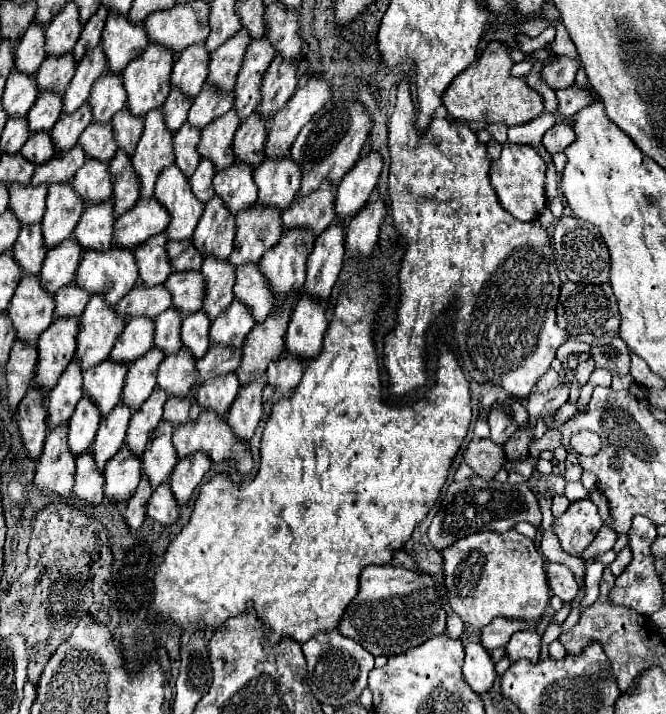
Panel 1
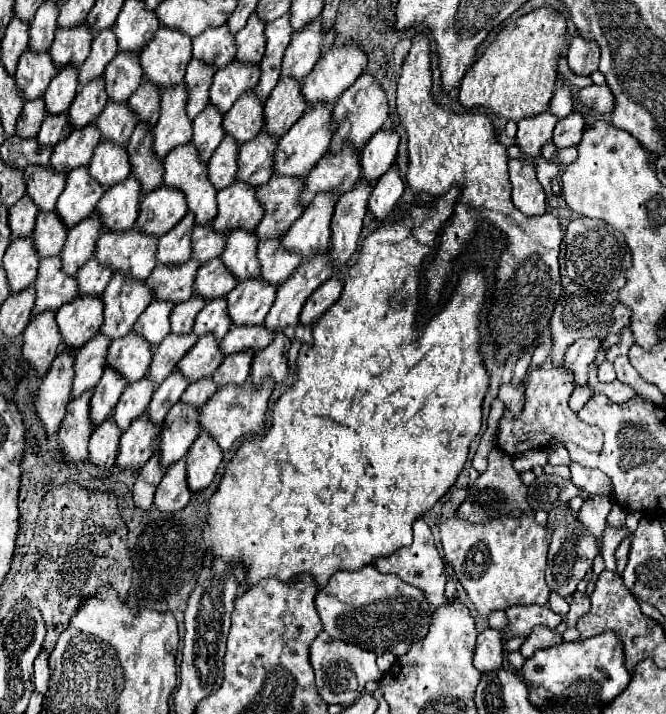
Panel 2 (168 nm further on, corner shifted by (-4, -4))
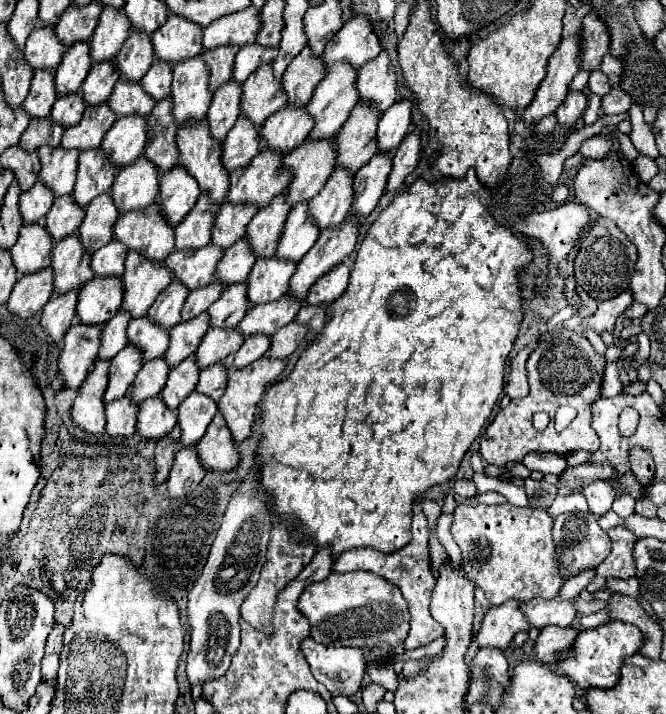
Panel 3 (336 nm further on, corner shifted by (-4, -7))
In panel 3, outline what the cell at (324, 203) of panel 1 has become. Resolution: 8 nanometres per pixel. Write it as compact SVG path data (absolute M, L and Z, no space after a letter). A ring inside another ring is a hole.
M360 100L336 136L338 166L344 166L352 172L366 164L378 150L376 130L380 116L368 106L370 104L362 104Z

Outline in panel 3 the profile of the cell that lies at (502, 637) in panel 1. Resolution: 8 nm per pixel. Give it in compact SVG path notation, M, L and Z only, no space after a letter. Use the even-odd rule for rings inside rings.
M560 596L554 600L528 600L522 604L522 612L528 616L532 628L544 628L550 624L566 628L572 626L578 616L574 600L564 600Z

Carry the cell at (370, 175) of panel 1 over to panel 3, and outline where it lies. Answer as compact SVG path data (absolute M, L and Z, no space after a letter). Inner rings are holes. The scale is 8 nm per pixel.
M398 100L394 102L380 118L378 122L378 146L382 152L394 152L398 144L404 140L408 128L410 128L410 112L412 102L410 100Z

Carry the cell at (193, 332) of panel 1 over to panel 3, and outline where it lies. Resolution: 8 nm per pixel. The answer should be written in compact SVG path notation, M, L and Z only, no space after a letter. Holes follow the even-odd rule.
M246 282L230 284L230 288L222 292L220 300L208 308L210 326L218 326L218 328L238 326L242 316L246 316L248 306L250 304L246 304Z

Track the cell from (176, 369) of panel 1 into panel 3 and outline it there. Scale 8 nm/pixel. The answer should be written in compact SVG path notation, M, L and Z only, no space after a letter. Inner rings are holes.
M210 328L206 336L202 338L198 350L196 350L196 360L202 368L212 366L216 362L222 362L226 356L234 354L244 342L244 336L238 336L238 328Z

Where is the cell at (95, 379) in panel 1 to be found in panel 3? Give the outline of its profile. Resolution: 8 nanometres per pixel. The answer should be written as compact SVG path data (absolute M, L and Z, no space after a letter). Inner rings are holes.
M148 316L130 320L128 324L128 342L138 346L144 352L144 362L156 356L164 356L168 348L168 330L158 328Z

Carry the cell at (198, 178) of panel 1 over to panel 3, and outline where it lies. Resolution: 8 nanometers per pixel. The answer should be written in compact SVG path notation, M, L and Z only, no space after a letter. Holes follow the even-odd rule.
M238 116L234 128L228 132L224 140L224 156L222 162L228 172L250 164L250 160L260 152L260 128Z

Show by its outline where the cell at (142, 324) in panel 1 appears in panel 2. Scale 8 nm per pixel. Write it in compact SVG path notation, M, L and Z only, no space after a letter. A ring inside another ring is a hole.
M152 301L146 311L138 317L134 325L134 333L138 337L144 337L150 345L158 345L168 333L170 333L170 311L174 305L166 301Z

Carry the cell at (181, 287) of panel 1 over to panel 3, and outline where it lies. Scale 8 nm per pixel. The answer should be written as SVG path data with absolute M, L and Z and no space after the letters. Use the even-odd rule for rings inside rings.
M242 238L226 250L224 258L218 262L214 278L218 278L224 284L244 282L254 262L256 262L256 256L254 252L250 252L250 244L246 244L246 238Z

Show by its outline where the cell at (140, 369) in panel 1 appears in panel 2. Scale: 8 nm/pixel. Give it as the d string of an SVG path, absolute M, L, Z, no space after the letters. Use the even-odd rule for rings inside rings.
M170 333L158 347L154 347L152 363L150 363L150 369L148 369L148 375L150 375L150 381L154 383L154 387L158 387L176 369L182 355L196 341L198 341L198 337L194 333L190 333L190 335L174 335L174 333Z

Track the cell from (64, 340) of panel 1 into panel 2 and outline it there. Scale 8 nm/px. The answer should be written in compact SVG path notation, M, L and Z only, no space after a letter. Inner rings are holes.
M76 297L56 313L62 343L66 349L76 351L90 341L102 325L102 301L100 297Z

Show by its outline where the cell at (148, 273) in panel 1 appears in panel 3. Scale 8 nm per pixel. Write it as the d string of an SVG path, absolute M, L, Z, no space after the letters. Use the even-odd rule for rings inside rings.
M200 196L190 214L176 226L176 250L202 248L210 244L214 216L218 214L220 208L222 204L218 204L218 208L210 204L210 196Z

